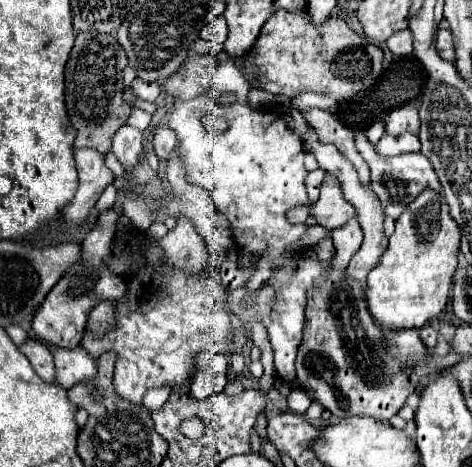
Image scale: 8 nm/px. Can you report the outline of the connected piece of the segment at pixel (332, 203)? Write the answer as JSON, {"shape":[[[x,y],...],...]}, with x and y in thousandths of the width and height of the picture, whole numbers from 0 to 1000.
{"shape":[[[691,375],[678,396],[678,422],[657,448],[657,460],[665,460],[678,486],[703,495],[725,486],[742,465],[750,465],[750,456],[750,443],[720,418],[720,396],[712,383]]]}

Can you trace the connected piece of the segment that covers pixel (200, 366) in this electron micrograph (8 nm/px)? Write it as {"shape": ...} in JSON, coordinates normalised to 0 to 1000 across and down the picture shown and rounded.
{"shape":[[[424,752],[415,760],[415,799],[411,812],[403,816],[403,846],[411,854],[436,854],[445,846],[470,842],[483,816],[479,794],[483,794],[479,760]]]}

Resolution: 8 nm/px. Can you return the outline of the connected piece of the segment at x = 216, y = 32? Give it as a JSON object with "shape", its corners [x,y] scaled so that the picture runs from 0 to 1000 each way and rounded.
{"shape":[[[475,36],[453,41],[449,49],[441,49],[441,54],[424,66],[424,79],[441,84],[441,88],[449,88],[449,92],[475,92],[479,75],[483,75],[483,58],[479,58],[479,49],[475,49]]]}

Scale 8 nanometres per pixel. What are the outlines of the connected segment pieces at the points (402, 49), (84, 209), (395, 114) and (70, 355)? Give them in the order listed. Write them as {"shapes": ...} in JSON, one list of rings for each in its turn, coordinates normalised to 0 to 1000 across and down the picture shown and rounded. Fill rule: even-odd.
{"shapes":[[[[852,66],[852,71],[831,75],[818,96],[822,96],[826,113],[835,113],[839,122],[864,122],[873,113],[873,79],[869,79],[869,66]]],[[[157,319],[157,345],[165,366],[165,405],[131,452],[131,482],[144,486],[174,478],[203,439],[216,409],[242,388],[237,366],[220,353],[220,332],[208,323]]],[[[852,225],[831,233],[814,255],[814,281],[822,289],[852,289],[852,285],[886,285],[890,276],[890,255],[886,255],[886,233],[869,225]]],[[[165,739],[161,747],[121,745],[112,752],[114,782],[119,782],[119,812],[114,820],[136,829],[140,837],[157,829],[161,820],[199,812],[208,803],[208,777],[203,769]]]]}

